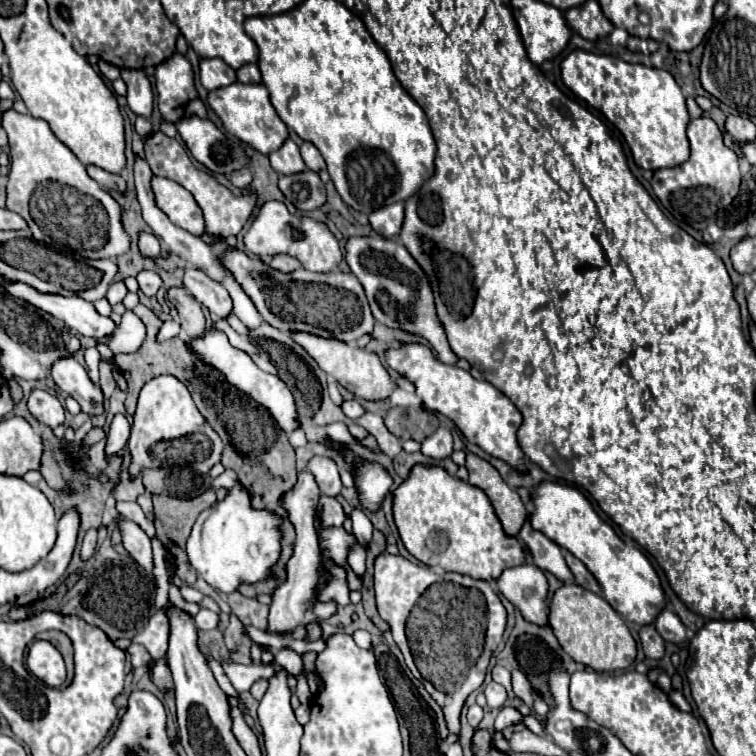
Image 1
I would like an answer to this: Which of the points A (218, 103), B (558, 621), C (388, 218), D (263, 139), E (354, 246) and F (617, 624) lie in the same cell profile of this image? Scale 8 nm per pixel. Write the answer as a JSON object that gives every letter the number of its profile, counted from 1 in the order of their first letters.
{"A":1,"B":2,"C":3,"D":1,"E":4,"F":2}

